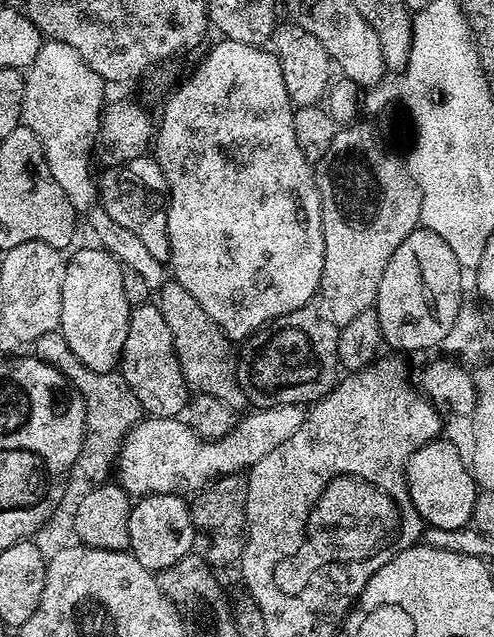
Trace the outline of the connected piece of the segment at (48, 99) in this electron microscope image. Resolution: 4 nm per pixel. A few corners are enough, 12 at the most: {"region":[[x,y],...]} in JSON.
{"region":[[43,40],[21,124],[75,214],[100,197],[92,154],[107,82]]}

